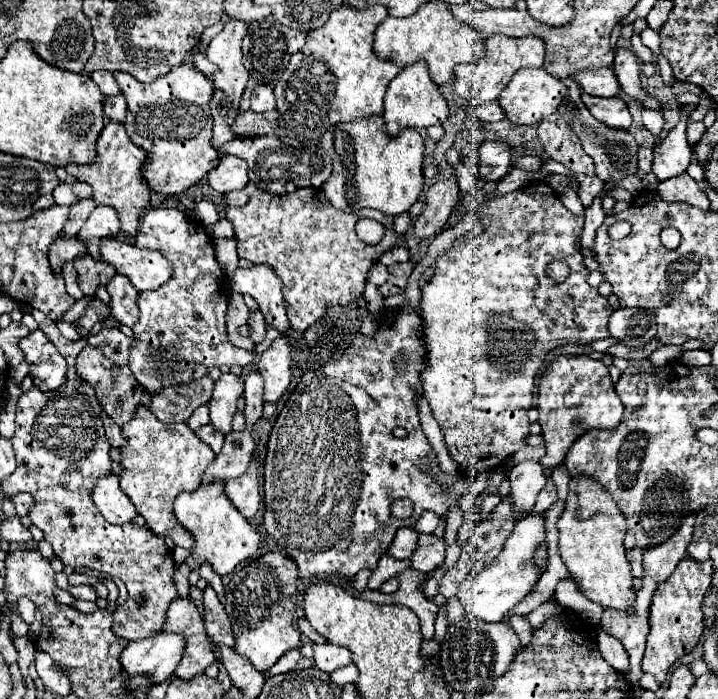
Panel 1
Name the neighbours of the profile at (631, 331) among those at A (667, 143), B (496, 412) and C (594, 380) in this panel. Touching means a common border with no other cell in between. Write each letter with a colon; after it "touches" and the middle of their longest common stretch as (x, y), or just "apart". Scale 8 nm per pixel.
A: apart
B: touches (607, 323)
C: apart

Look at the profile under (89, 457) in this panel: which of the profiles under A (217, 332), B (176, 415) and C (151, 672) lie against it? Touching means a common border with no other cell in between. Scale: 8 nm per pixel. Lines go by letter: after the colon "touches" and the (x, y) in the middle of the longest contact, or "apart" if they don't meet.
A: touches (128, 351)
B: apart
C: touches (145, 637)

